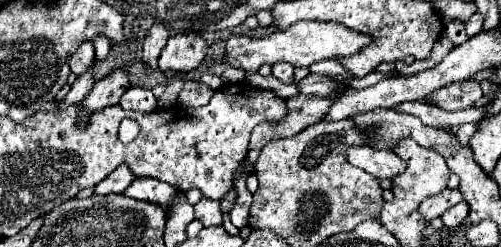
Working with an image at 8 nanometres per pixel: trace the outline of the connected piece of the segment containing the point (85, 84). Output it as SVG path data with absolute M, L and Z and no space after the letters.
M85 73L85 75L77 77L77 81L71 85L71 91L67 93L67 97L59 103L59 111L67 111L67 107L83 101L85 95L91 91L91 87L93 87L93 73Z

